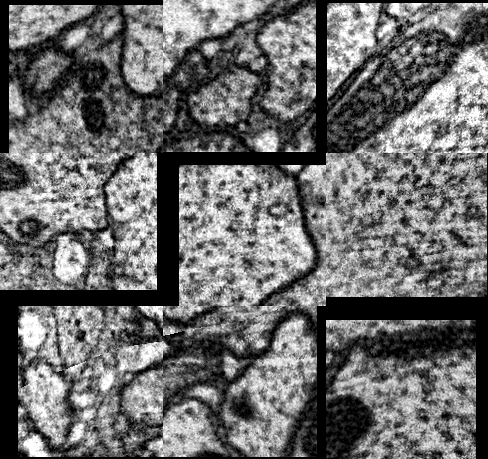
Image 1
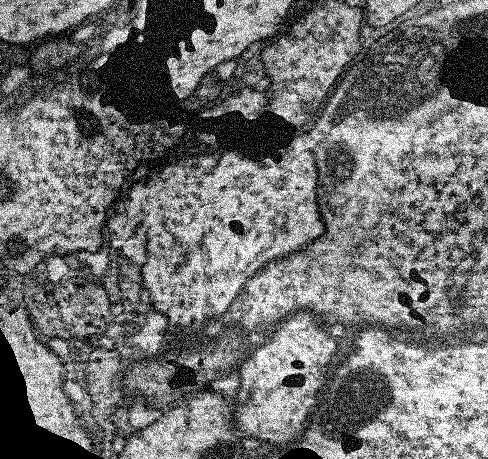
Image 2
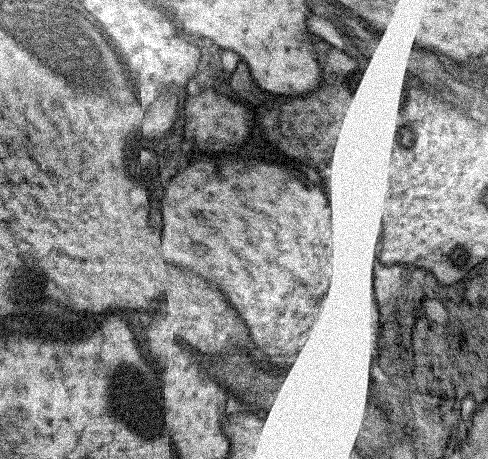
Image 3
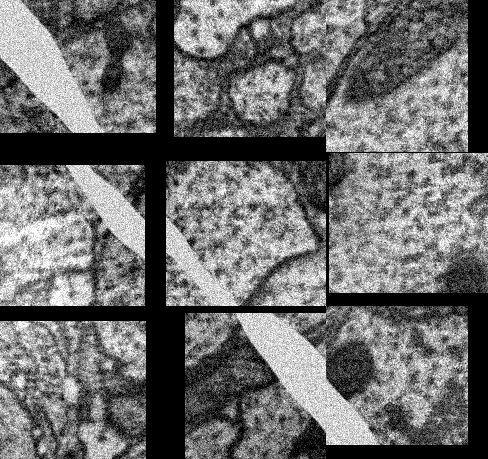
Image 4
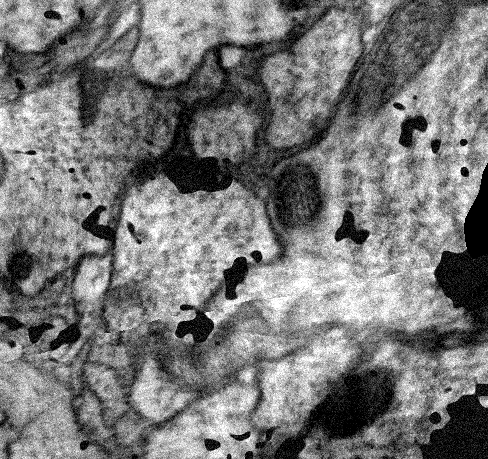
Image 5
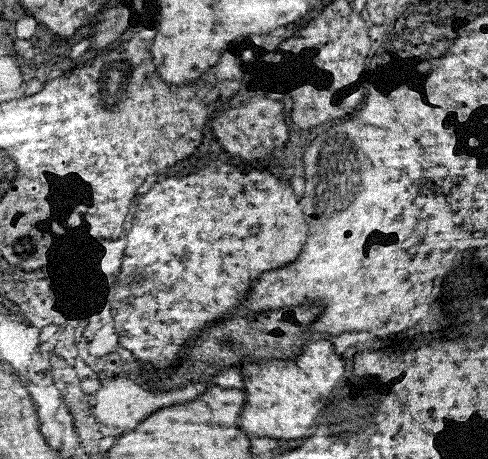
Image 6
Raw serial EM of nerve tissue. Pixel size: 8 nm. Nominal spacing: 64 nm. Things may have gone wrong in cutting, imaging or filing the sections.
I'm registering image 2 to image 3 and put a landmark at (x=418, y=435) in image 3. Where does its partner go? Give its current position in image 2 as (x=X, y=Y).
(x=117, y=375)

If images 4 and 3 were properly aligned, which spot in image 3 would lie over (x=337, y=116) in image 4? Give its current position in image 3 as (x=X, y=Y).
(x=109, y=95)

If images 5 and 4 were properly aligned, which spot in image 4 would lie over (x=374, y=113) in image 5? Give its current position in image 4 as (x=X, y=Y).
(x=386, y=90)

